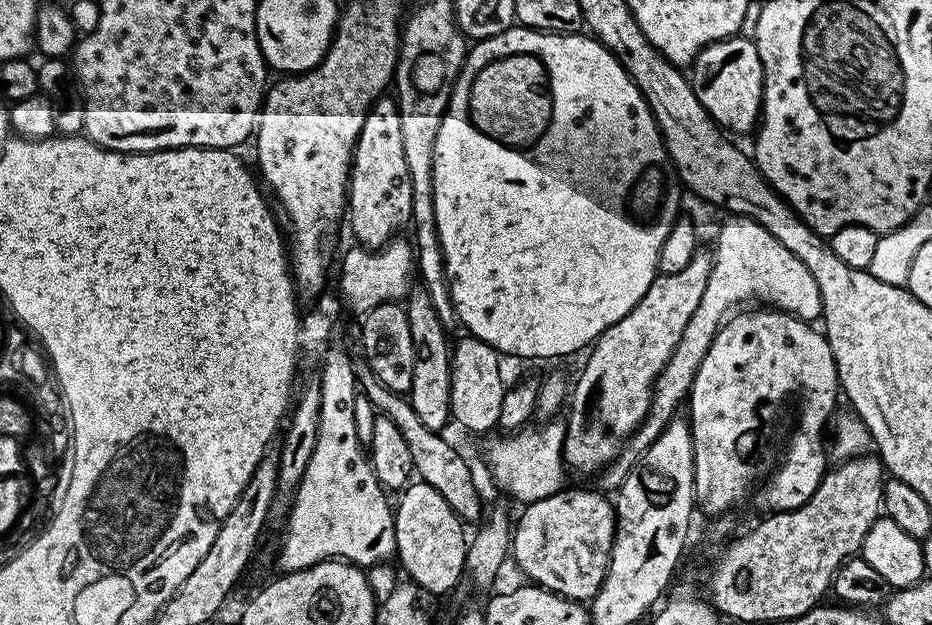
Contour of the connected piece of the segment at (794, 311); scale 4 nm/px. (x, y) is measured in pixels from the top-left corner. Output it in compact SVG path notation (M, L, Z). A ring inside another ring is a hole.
M732 216L721 226L716 236L710 279L706 281L702 302L698 302L698 310L694 310L690 322L686 322L686 330L682 330L682 338L670 362L656 380L648 416L637 428L636 435L631 437L630 448L636 454L648 449L681 411L692 391L698 366L702 366L702 358L706 358L706 350L710 350L710 342L714 342L721 324L730 313L747 305L744 304L747 300L757 300L760 303L757 305L771 306L809 322L819 321L822 316L822 294L818 294L818 282L814 282L810 270L806 270L806 266L802 266L802 262L798 262L798 258L794 258L794 254L790 254L790 250L786 250L786 246L782 246L774 234L770 234L770 230L744 216Z

